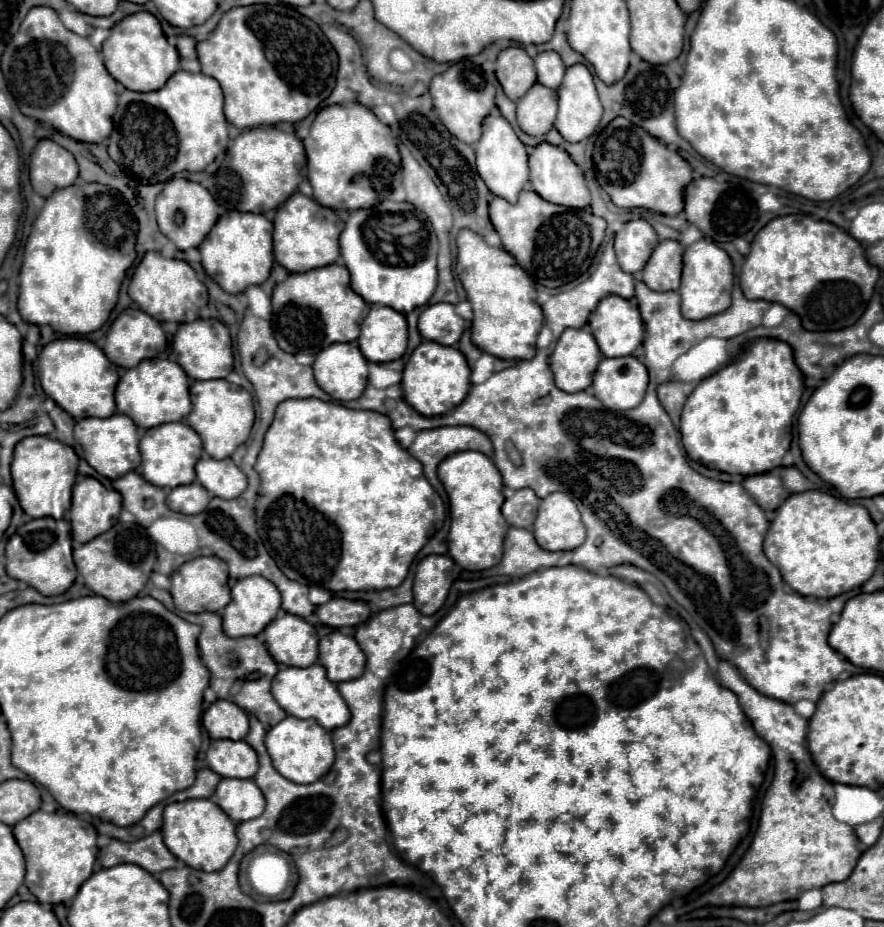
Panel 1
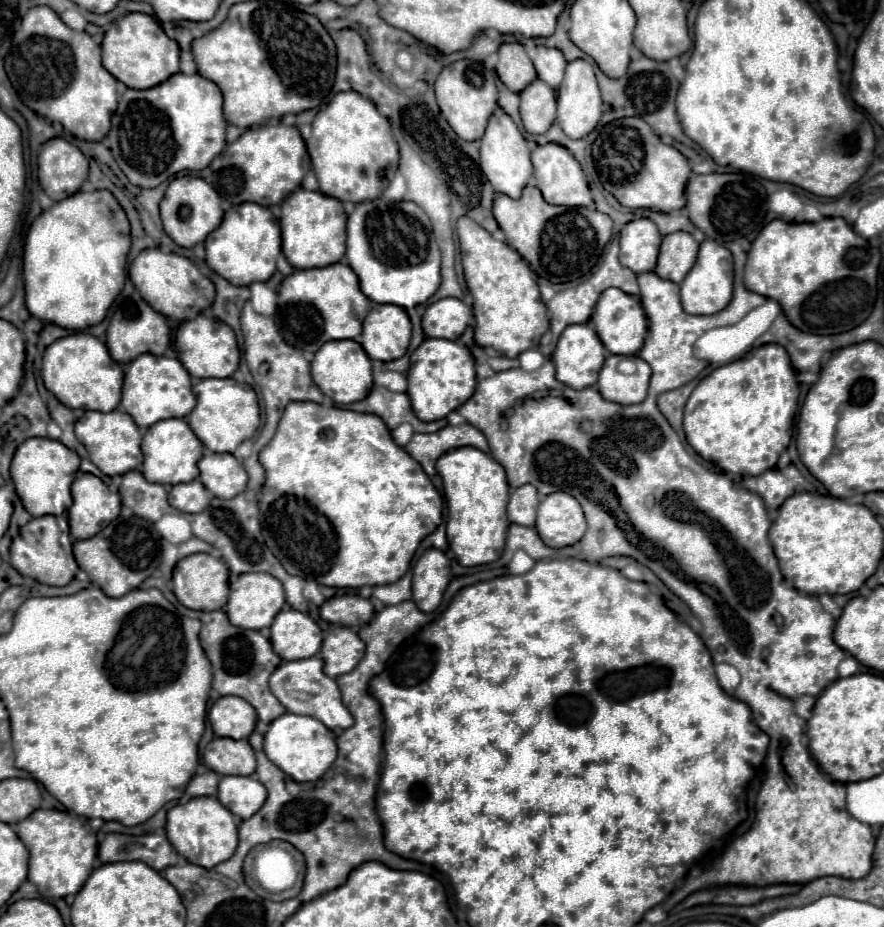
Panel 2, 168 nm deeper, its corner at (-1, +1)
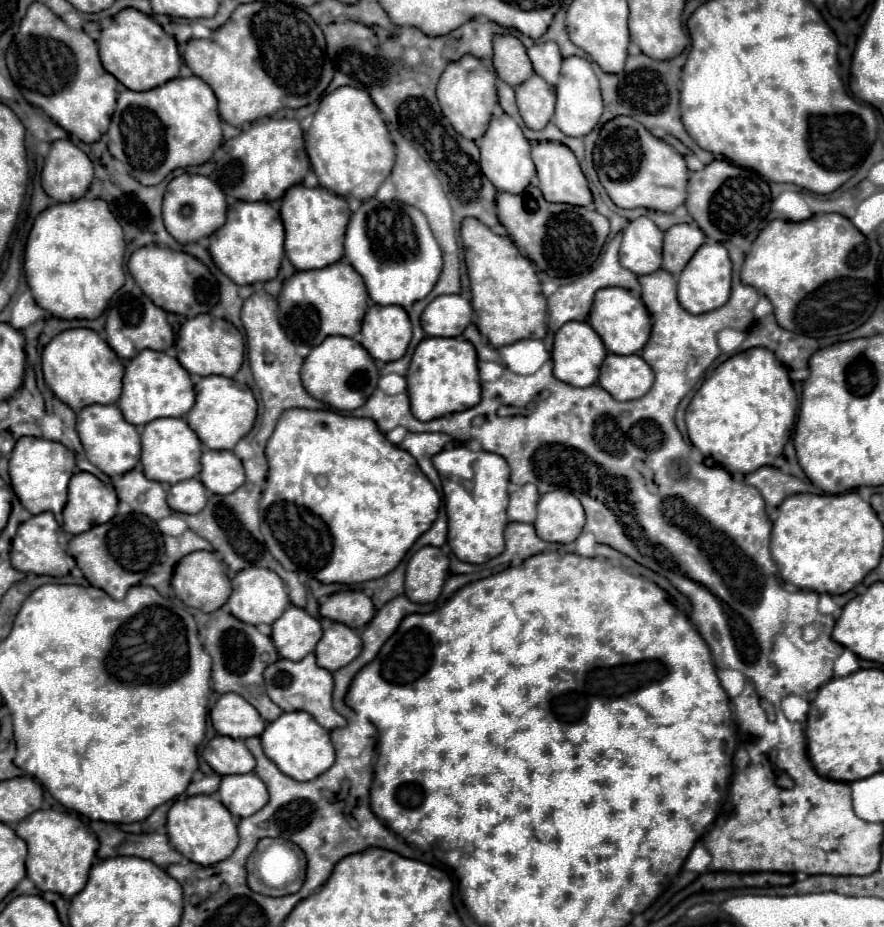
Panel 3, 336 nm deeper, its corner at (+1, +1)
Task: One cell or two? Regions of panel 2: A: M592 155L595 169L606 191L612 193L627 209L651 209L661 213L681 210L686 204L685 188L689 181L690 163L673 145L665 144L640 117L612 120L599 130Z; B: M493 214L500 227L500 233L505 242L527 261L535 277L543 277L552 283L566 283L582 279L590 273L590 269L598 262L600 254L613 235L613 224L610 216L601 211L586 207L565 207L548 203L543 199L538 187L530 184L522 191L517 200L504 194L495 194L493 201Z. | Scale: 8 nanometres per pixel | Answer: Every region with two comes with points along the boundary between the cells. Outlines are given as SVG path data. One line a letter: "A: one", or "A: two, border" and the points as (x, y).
A: one
B: one

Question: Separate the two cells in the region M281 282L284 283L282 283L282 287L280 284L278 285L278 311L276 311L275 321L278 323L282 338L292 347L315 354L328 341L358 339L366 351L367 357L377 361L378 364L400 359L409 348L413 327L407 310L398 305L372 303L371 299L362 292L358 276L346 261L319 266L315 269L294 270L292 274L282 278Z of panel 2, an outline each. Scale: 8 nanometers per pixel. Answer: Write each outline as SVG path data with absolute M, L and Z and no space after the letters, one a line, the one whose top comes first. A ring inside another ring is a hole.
M346 261L315 269L294 270L281 279L277 290L275 321L286 343L302 351L316 353L328 341L358 339L363 331L363 322L372 308L371 299L366 297L359 279Z
M372 303L358 338L367 357L378 364L400 359L413 335L408 317L407 310L398 305Z

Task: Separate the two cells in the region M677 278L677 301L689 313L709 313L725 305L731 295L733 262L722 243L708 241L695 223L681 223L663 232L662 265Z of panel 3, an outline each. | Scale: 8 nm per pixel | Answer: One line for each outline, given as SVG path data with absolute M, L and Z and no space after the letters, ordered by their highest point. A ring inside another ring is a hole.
M681 223L663 232L662 265L667 273L680 276L692 256L708 238L695 223Z
M707 241L696 250L691 261L677 276L677 301L689 313L709 313L725 305L731 295L733 262L722 243Z

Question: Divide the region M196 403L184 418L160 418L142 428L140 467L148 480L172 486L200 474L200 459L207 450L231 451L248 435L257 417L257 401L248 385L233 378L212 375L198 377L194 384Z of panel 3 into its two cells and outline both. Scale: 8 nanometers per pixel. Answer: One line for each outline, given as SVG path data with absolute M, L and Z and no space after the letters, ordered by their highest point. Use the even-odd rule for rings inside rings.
M212 375L198 377L194 384L196 403L188 410L184 420L202 442L204 449L231 451L238 441L248 435L257 417L257 401L248 385L236 382L233 378Z
M160 418L142 428L140 467L148 480L172 486L200 474L204 446L184 418Z

